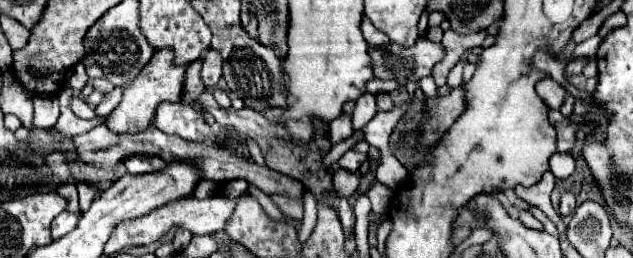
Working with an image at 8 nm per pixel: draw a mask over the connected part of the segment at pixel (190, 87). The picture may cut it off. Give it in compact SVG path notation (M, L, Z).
M199 57L197 61L193 61L191 65L187 65L187 71L185 71L185 101L191 103L193 97L197 97L197 93L203 91L203 85L201 85L201 77L199 77L199 71L201 71L201 61L203 57Z

